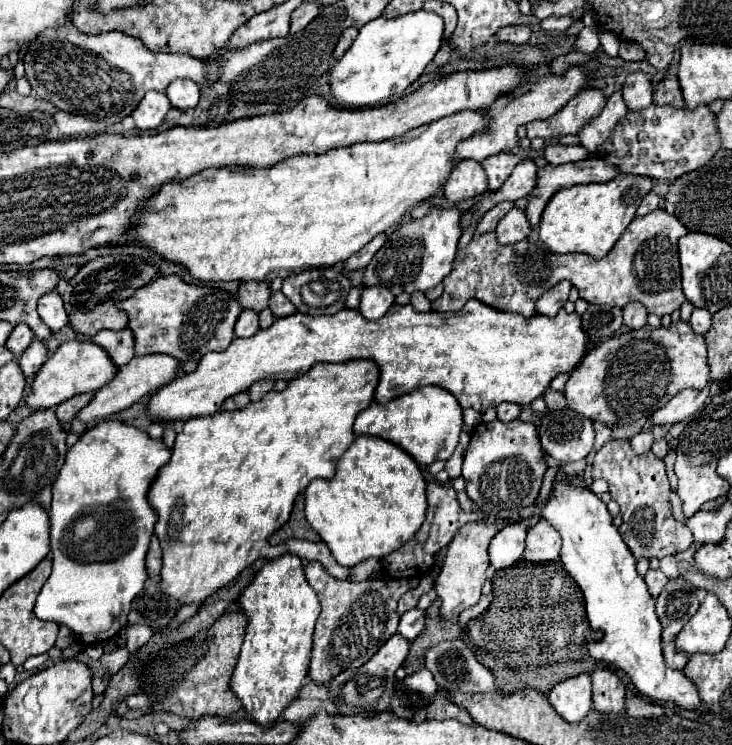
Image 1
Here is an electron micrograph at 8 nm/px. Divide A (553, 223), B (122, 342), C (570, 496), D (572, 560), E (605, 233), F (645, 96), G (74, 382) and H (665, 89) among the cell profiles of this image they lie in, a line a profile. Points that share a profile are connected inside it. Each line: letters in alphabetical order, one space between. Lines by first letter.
A E
B
C D
F
G
H

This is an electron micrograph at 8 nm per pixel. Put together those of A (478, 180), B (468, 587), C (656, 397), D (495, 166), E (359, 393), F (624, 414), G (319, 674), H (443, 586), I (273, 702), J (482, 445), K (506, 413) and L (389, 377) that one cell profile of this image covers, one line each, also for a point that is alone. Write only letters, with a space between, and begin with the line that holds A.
A
B H
C F
D
E
G
I
J
K
L

